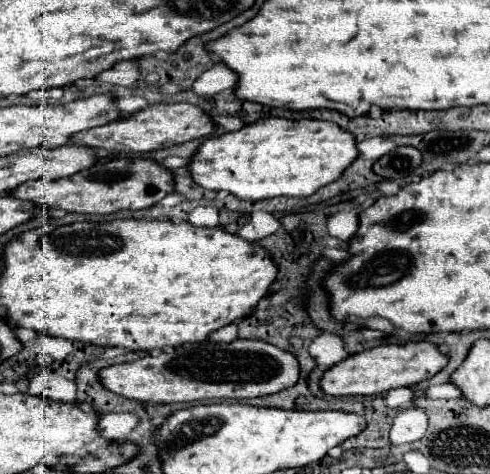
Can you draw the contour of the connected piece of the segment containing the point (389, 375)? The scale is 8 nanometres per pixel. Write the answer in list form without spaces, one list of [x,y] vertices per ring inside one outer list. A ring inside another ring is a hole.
[[[410,341],[404,345],[380,345],[330,367],[322,377],[322,389],[334,397],[356,397],[356,395],[378,395],[396,387],[412,387],[440,373],[448,363],[448,355],[440,353],[438,345],[430,341]]]

